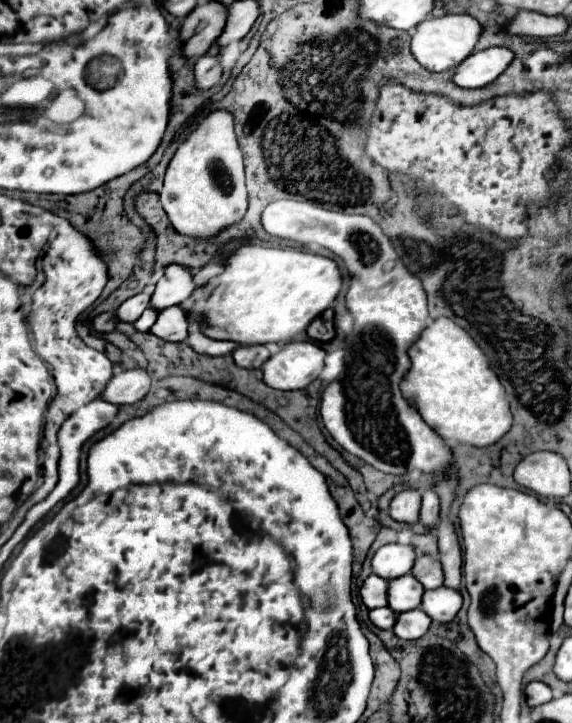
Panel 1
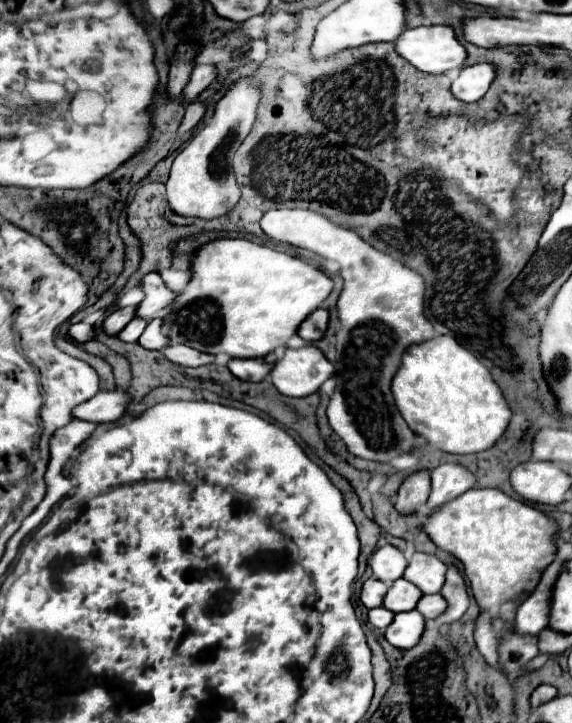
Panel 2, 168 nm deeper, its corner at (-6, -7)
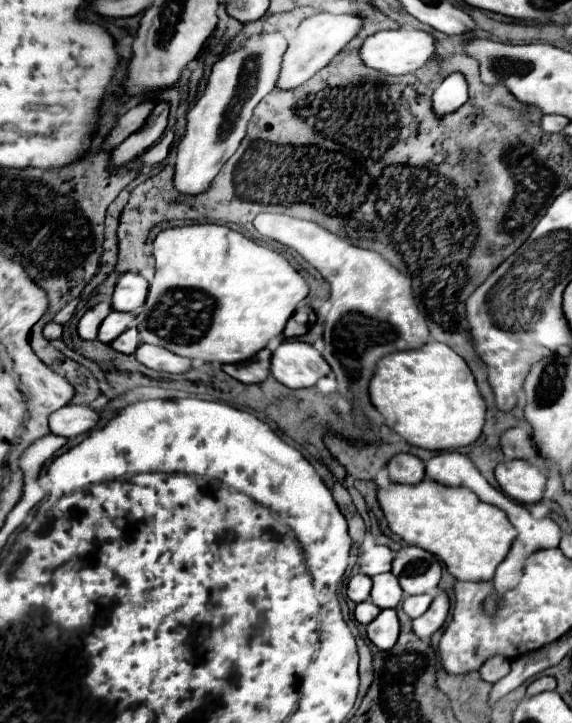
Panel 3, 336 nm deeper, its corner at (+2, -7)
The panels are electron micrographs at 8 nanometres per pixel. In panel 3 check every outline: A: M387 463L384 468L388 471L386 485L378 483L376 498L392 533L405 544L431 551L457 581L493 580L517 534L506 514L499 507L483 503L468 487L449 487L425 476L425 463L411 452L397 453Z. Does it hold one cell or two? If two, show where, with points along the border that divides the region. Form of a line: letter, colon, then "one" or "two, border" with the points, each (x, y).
A: two, border (425, 476), (413, 484), (387, 480)

